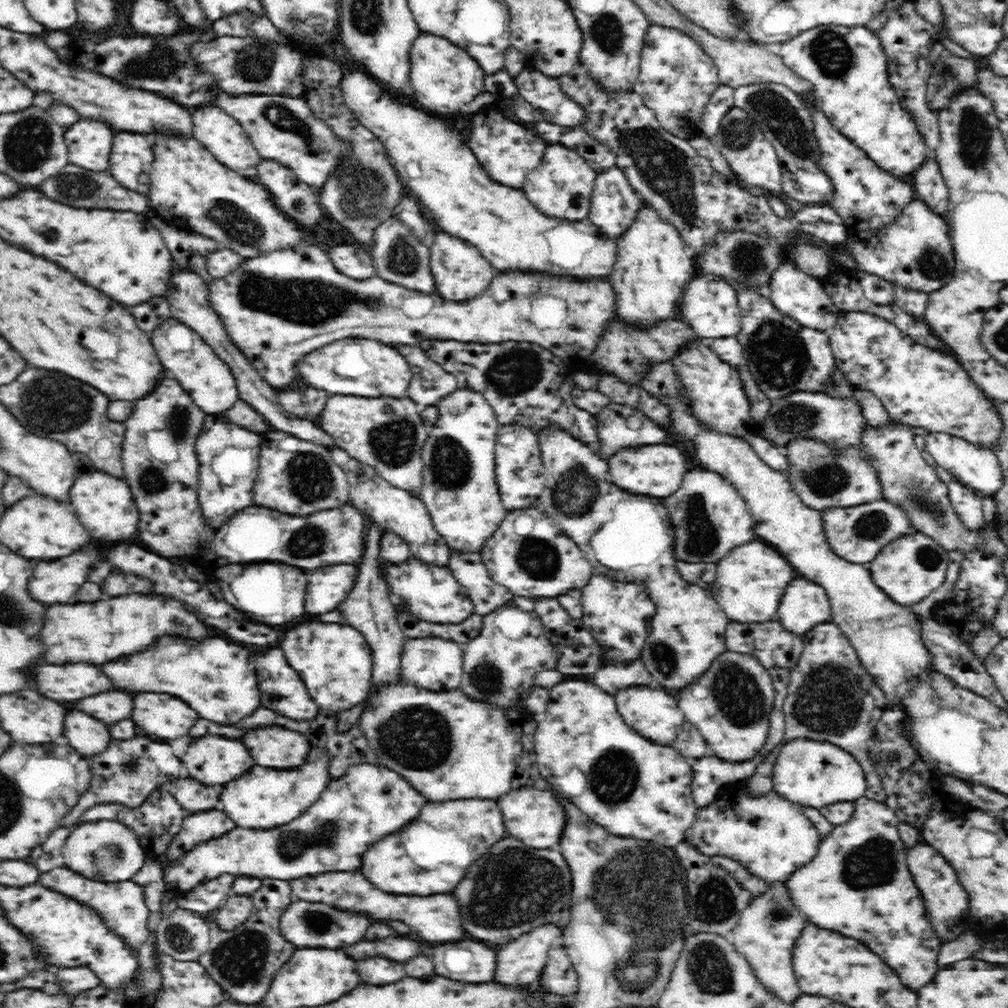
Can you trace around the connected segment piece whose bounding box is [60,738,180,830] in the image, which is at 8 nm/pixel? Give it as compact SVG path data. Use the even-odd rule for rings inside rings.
M134 738L134 740L112 740L108 745L108 750L88 756L92 762L92 773L94 773L94 782L92 790L80 798L78 806L70 810L70 814L60 822L60 828L74 830L76 824L80 824L82 814L96 806L96 804L106 804L106 802L117 803L128 807L138 807L144 802L144 794L150 794L160 786L160 782L172 782L176 774L180 774L180 760L168 748L166 744L158 744L148 738Z

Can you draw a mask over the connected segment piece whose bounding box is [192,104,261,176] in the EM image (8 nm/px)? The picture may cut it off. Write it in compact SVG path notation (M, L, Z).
M208 104L194 110L192 120L195 139L201 142L222 164L244 176L257 174L256 166L261 156L247 132L232 115L226 114L225 110L214 104Z

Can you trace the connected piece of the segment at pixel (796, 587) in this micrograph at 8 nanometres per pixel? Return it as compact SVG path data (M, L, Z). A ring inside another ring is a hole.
M794 580L780 604L778 620L784 628L802 634L822 622L832 622L830 598L823 586L810 580Z

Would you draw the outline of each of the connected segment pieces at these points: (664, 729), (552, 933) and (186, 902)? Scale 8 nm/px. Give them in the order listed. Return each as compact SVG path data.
M632 686L625 688L616 694L616 704L622 718L636 728L644 738L652 740L656 743L670 746L674 742L674 738L678 736L678 732L682 730L684 724L684 714L678 708L678 702L674 696L670 696L664 690L654 690L654 688L646 688L646 686Z
M542 924L518 940L504 944L498 952L496 982L535 985L552 942L560 936L563 938L556 924Z
M224 873L206 880L200 886L184 890L178 899L178 907L197 913L202 918L211 917L228 897L236 877Z

